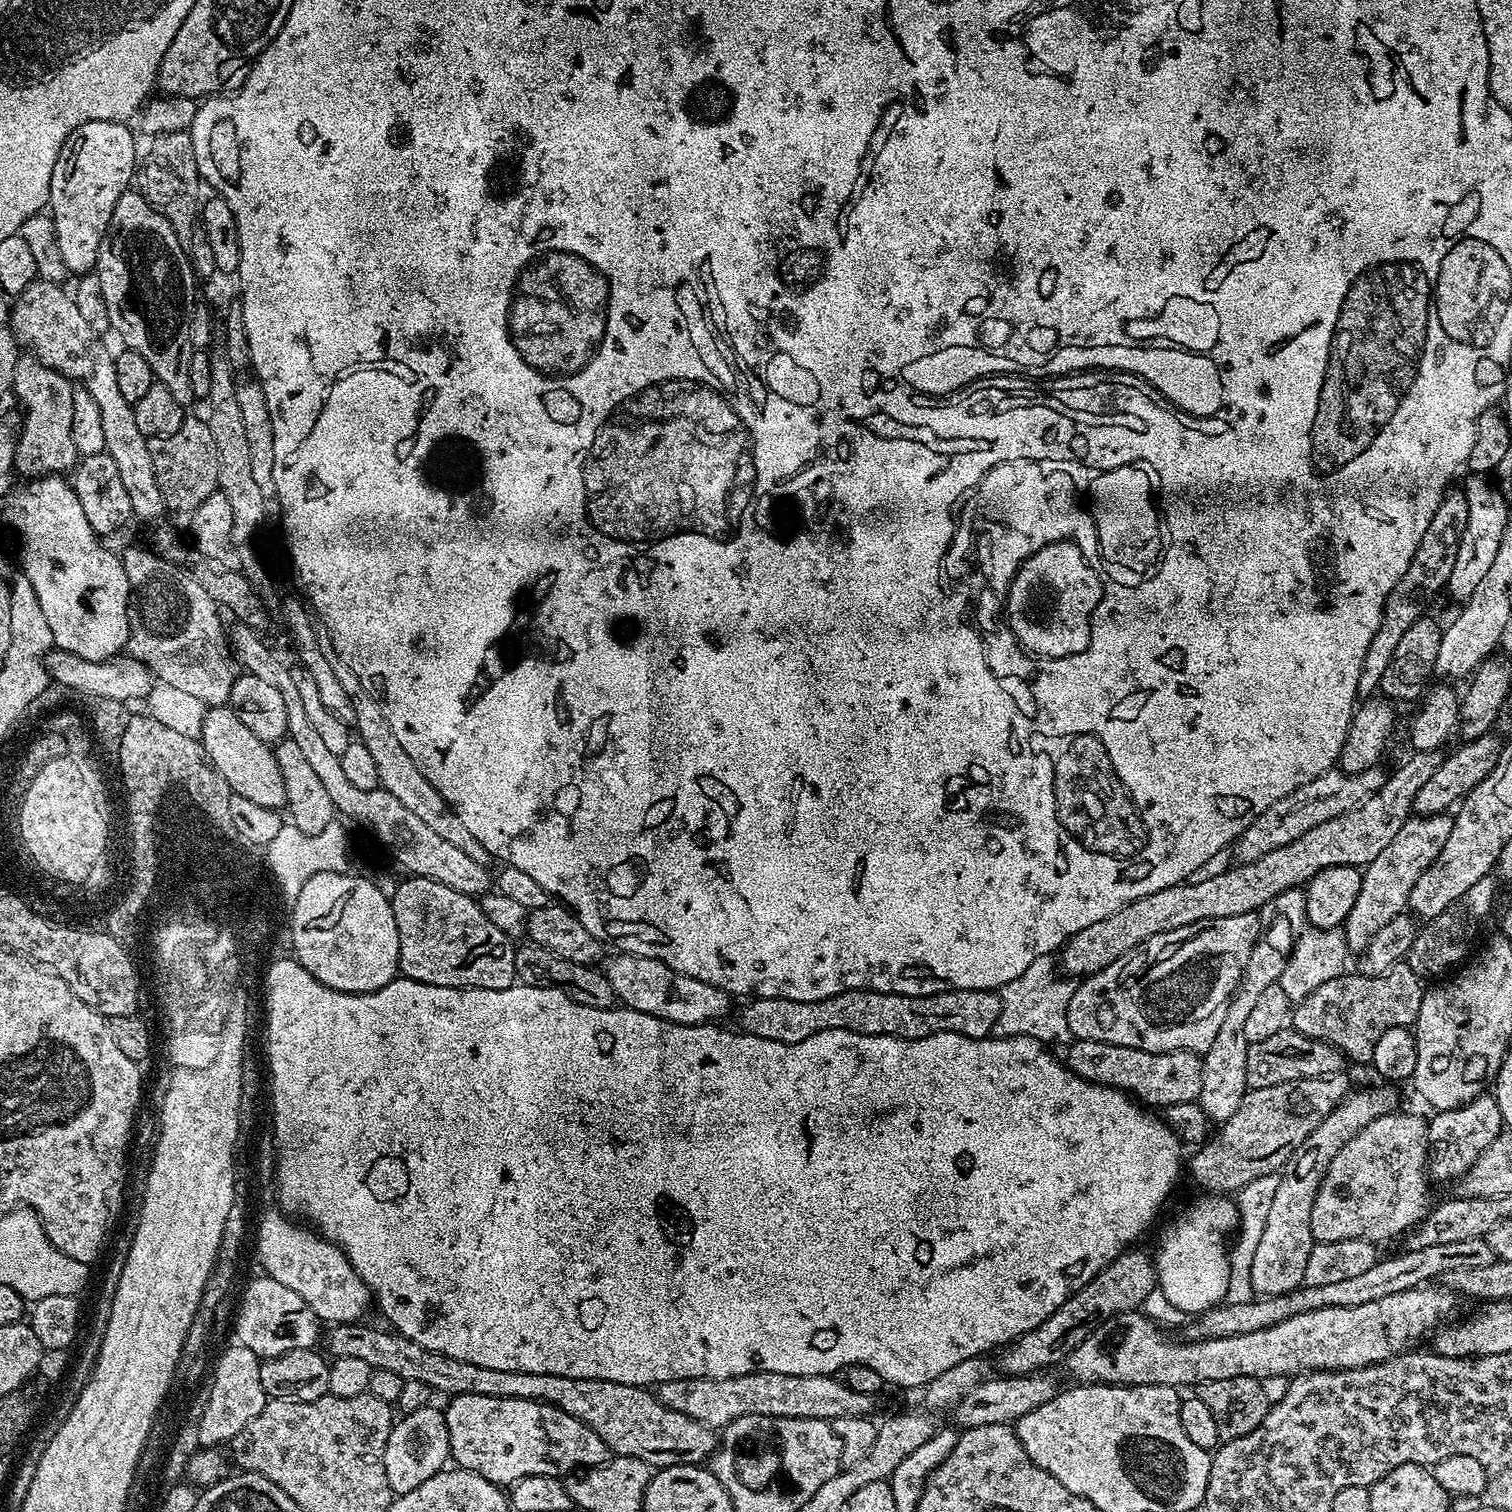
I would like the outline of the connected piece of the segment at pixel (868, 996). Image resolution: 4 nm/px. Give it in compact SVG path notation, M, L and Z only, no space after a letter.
M855 988L812 1002L796 1002L790 998L752 998L745 1004L748 1005L740 1012L739 1024L743 1031L751 1036L787 1044L802 1042L802 1038L810 1038L810 1034L818 1034L822 1030L850 1030L871 1036L897 1036L903 1040L953 1032L983 1040L985 1036L993 1035L1000 1013L999 995L986 990L950 990L929 996L903 996Z

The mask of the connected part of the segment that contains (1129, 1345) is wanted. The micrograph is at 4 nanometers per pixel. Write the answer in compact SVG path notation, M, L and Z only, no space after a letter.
M1432 1286L1411 1288L1402 1294L1390 1294L1378 1302L1365 1302L1363 1306L1338 1306L1337 1308L1310 1310L1306 1314L1294 1314L1294 1318L1286 1318L1286 1322L1278 1322L1278 1326L1254 1330L1254 1334L1238 1334L1237 1336L1210 1338L1209 1340L1183 1340L1180 1338L1171 1340L1150 1317L1143 1316L1145 1313L1137 1310L1103 1320L1068 1355L1066 1367L1068 1367L1069 1374L1076 1379L1073 1381L1076 1382L1095 1382L1117 1386L1153 1384L1154 1386L1170 1386L1177 1390L1183 1389L1183 1384L1199 1386L1205 1384L1207 1380L1238 1378L1239 1376L1291 1378L1299 1376L1302 1372L1336 1372L1347 1368L1365 1368L1371 1364L1380 1364L1384 1360L1391 1360L1392 1357L1409 1351L1415 1345L1412 1344L1415 1340L1423 1338L1424 1332L1431 1333L1437 1325L1449 1319L1447 1316L1451 1314L1456 1300L1457 1297L1443 1286L1436 1286L1436 1289L1432 1289Z

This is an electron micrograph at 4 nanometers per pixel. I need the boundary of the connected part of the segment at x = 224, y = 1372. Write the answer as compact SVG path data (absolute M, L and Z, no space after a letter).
M240 1343L232 1344L232 1352L224 1352L216 1364L216 1373L210 1377L212 1389L209 1401L200 1412L198 1438L200 1448L215 1448L227 1445L258 1414L262 1414L266 1397L262 1390L262 1360L253 1351Z

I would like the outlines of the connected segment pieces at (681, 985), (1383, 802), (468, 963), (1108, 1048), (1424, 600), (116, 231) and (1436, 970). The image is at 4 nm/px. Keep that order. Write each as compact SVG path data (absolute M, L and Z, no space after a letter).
M620 952L608 960L608 965L603 965L602 971L608 977L610 986L616 992L617 1001L625 1008L633 1008L642 1014L657 1016L663 1020L669 1020L675 1024L711 1024L720 1022L728 1012L729 993L720 988L710 986L698 978L690 978L681 972L675 972L670 966L666 966L660 960L635 956L633 952Z
M1440 750L1413 751L1411 755L1393 776L1391 773L1385 779L1377 792L1365 798L1363 804L1314 826L1314 830L1306 830L1302 838L1286 846L1278 846L1257 860L1237 863L1237 868L1229 872L1216 872L1205 880L1196 878L1191 882L1166 886L1166 890L1158 890L1154 894L1146 894L1146 898L1138 898L1122 906L1122 910L1102 918L1102 922L1094 922L1094 926L1078 930L1078 934L1071 936L1059 949L1059 967L1072 978L1093 976L1098 970L1110 966L1114 958L1122 958L1122 954L1146 942L1146 938L1154 938L1154 934L1166 934L1166 930L1178 930L1178 926L1190 926L1190 922L1259 913L1263 904L1271 905L1277 896L1312 880L1314 874L1323 868L1335 864L1366 866L1374 862L1374 858L1378 858L1378 854L1394 842L1394 834L1398 834L1398 830L1402 830L1404 823L1413 815L1412 803L1418 790L1426 786L1426 781L1434 770L1438 770L1438 766L1442 766L1445 757Z
M409 875L396 888L396 893L391 893L390 899L394 910L394 926L398 926L398 946L400 947L400 972L407 979L417 980L430 986L446 986L447 988L481 988L482 990L506 990L517 983L516 971L514 970L514 958L516 957L517 945L486 914L481 910L479 903L473 897L462 894L458 890L450 890L450 886L442 886L442 882L434 882L430 878Z
M1073 1039L1068 1046L1066 1063L1071 1072L1095 1084L1121 1088L1123 1092L1135 1097L1141 1105L1165 1110L1176 1103L1199 1101L1202 1094L1204 1058L1201 1053L1186 1050L1147 1052L1134 1050L1130 1046L1114 1046L1110 1042L1078 1039Z
M1445 491L1438 510L1434 510L1434 518L1430 518L1430 526L1426 526L1426 534L1422 534L1422 542L1418 542L1418 550L1414 550L1414 558L1410 558L1410 566L1406 566L1406 574L1402 574L1398 586L1394 586L1386 598L1382 622L1370 641L1370 650L1366 650L1366 662L1362 662L1357 697L1367 698L1379 689L1380 679L1390 666L1402 634L1422 615L1422 610L1427 609L1424 607L1439 592L1443 593L1447 589L1450 570L1454 570L1454 562L1458 558L1460 535L1462 530L1466 530L1466 498L1463 491L1452 491Z
M139 190L126 191L122 198L118 198L114 214L110 214L110 226L98 250L94 273L102 282L102 296L106 298L106 314L110 314L111 331L124 339L124 348L142 354L142 358L150 362L153 377L166 386L166 390L170 390L180 404L191 405L194 397L190 386L190 362L194 349L190 342L190 306L198 298L198 277L192 270L189 253L179 246L171 223L146 202Z
M1488 873L1474 882L1465 894L1456 899L1449 907L1427 921L1416 934L1414 943L1408 951L1406 963L1410 965L1417 976L1441 977L1448 968L1454 964L1463 963L1471 953L1471 946L1477 938L1484 922L1487 920L1496 898L1499 877L1495 873Z

